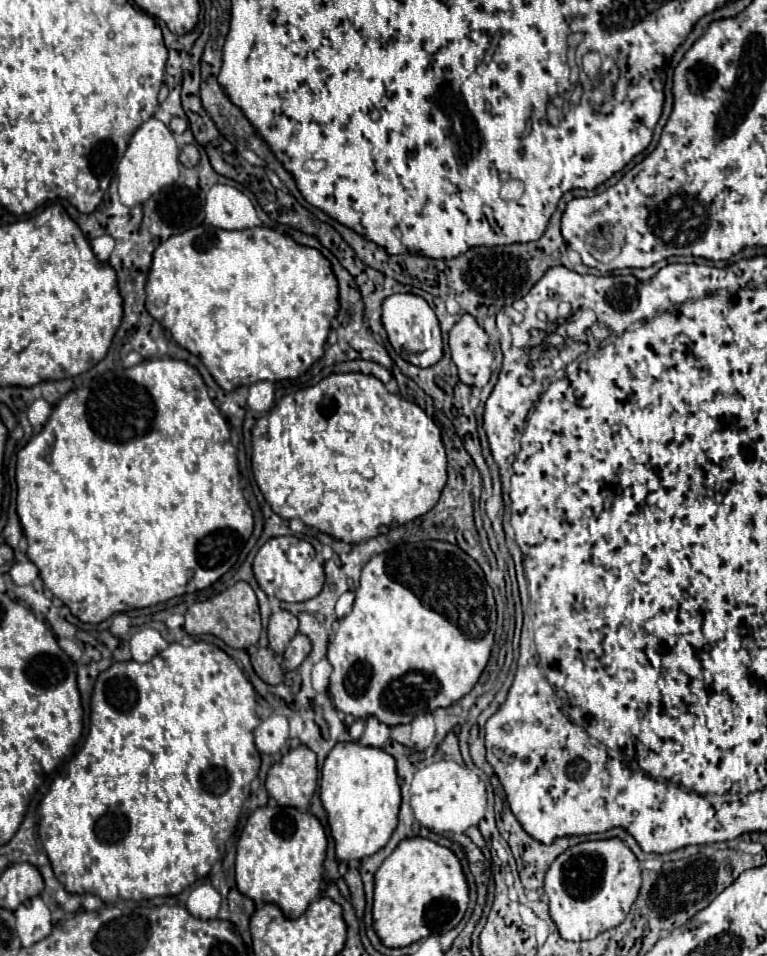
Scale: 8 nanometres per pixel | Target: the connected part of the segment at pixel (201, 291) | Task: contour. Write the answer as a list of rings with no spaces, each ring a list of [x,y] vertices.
[[[201,225],[171,235],[153,253],[145,291],[147,311],[171,331],[183,349],[201,357],[225,391],[253,385],[255,381],[295,379],[305,373],[323,355],[331,319],[339,311],[337,279],[325,255],[269,227],[227,231]]]

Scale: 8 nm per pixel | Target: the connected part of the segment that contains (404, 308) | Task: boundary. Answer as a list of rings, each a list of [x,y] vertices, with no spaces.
[[[395,293],[383,301],[383,315],[381,321],[387,329],[389,341],[395,347],[395,351],[409,363],[417,367],[431,367],[435,365],[441,355],[441,331],[439,321],[435,317],[435,311],[429,307],[429,303],[415,293]]]

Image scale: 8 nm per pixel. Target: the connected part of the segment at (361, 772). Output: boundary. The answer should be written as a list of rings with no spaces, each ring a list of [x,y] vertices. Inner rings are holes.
[[[357,741],[337,743],[323,763],[319,797],[327,811],[337,859],[361,861],[385,847],[397,827],[401,787],[395,771],[395,759],[379,747],[365,747]]]

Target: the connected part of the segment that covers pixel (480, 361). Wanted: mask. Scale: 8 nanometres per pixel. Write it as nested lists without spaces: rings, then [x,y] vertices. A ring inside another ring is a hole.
[[[463,313],[451,327],[449,349],[459,371],[459,379],[469,387],[481,389],[491,377],[493,349],[489,335],[473,315]]]

